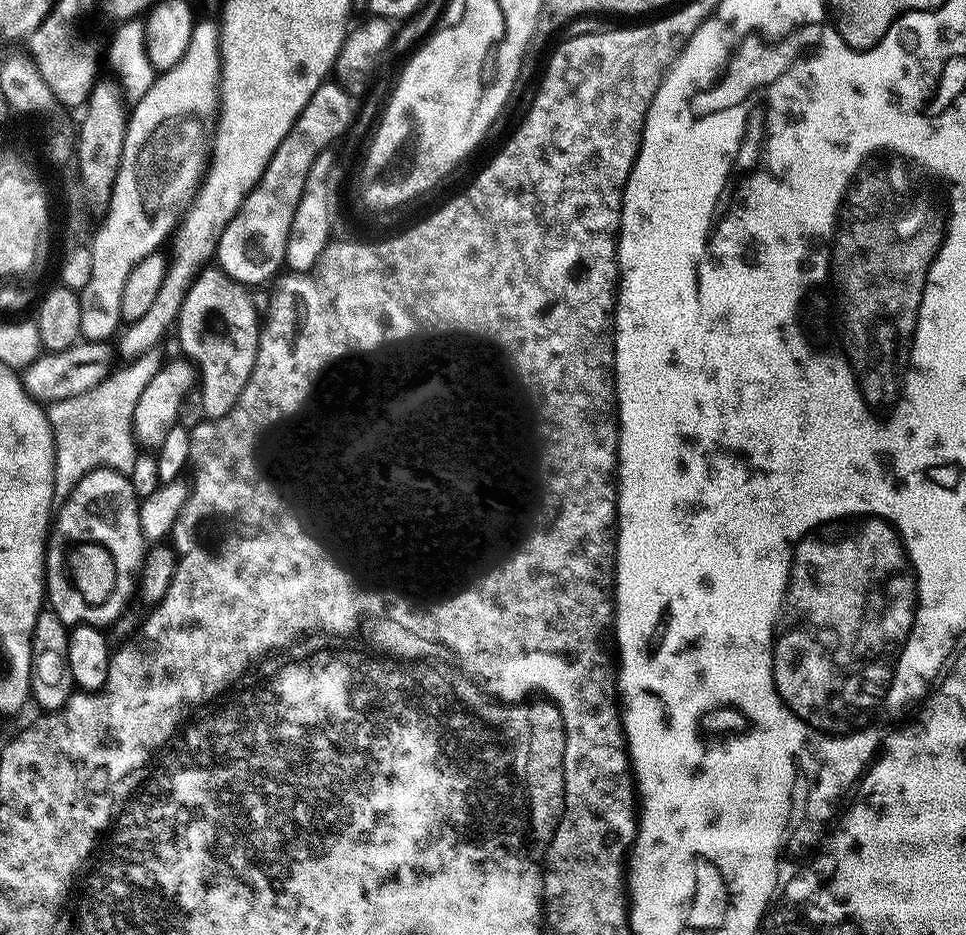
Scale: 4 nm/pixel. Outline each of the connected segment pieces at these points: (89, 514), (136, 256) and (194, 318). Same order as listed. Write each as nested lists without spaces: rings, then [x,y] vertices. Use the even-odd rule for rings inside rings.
[[[96,468],[90,473],[86,473],[85,477],[78,481],[77,485],[74,486],[74,490],[72,493],[69,494],[69,497],[65,499],[65,502],[61,508],[55,513],[54,519],[51,521],[50,524],[50,531],[48,534],[48,540],[46,543],[46,555],[44,557],[44,579],[46,581],[46,604],[47,607],[52,611],[54,614],[58,614],[58,618],[62,618],[62,622],[69,626],[75,626],[77,624],[89,624],[90,626],[94,626],[95,628],[99,628],[101,630],[107,629],[107,624],[112,624],[115,622],[116,619],[119,618],[120,615],[124,612],[124,607],[127,606],[128,603],[131,602],[132,596],[134,600],[134,593],[137,591],[138,588],[138,577],[140,574],[140,568],[144,565],[144,554],[146,551],[146,539],[144,534],[139,526],[139,508],[140,508],[140,500],[137,499],[136,494],[134,492],[134,486],[131,485],[129,477],[124,475],[120,472],[115,472],[112,468]]]
[[[197,19],[192,26],[190,46],[186,46],[186,54],[182,54],[182,59],[178,62],[178,66],[170,66],[170,70],[159,73],[155,82],[150,86],[150,90],[146,90],[146,94],[142,94],[142,98],[131,105],[130,115],[128,117],[128,129],[126,130],[126,142],[122,146],[122,162],[118,166],[118,178],[114,182],[114,190],[112,191],[110,202],[108,203],[107,208],[103,209],[102,212],[104,221],[101,222],[100,229],[95,229],[94,235],[90,240],[92,257],[94,258],[93,264],[90,265],[90,279],[86,282],[86,286],[82,286],[78,289],[80,294],[80,305],[82,306],[80,334],[85,341],[108,342],[121,331],[122,321],[120,319],[120,310],[122,308],[122,289],[126,286],[126,277],[130,274],[130,270],[134,270],[134,266],[138,266],[138,262],[142,262],[142,258],[146,258],[151,252],[161,251],[162,245],[160,245],[160,243],[162,243],[164,239],[165,243],[165,241],[173,235],[177,224],[180,222],[181,216],[184,215],[184,211],[187,210],[193,198],[196,197],[196,192],[200,188],[200,183],[204,180],[204,174],[208,171],[208,161],[212,155],[212,138],[216,130],[216,117],[219,111],[220,25],[215,19]]]
[[[215,266],[201,268],[186,298],[182,298],[182,310],[174,325],[176,340],[187,359],[194,362],[198,373],[198,391],[202,398],[202,410],[209,420],[221,420],[234,402],[246,390],[246,382],[254,370],[258,354],[262,316],[256,313],[256,304],[245,285]]]

